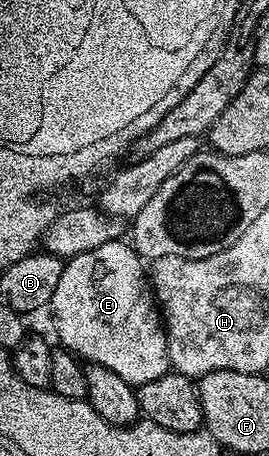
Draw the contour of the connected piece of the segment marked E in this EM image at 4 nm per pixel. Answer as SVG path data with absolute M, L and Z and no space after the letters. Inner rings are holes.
M118 241L99 245L91 253L79 253L65 263L59 285L55 288L51 310L57 322L60 346L73 352L85 363L98 363L111 373L119 373L135 389L155 377L163 377L169 370L169 338L165 335L165 325L161 312L153 298L146 264L128 242Z

